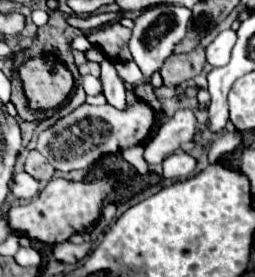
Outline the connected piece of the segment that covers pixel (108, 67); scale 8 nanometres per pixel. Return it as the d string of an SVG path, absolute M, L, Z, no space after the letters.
M103 59L101 63L101 83L103 83L103 95L107 99L109 105L113 105L115 109L127 109L127 87L125 81L121 79L121 75L117 73L115 65L107 59Z

